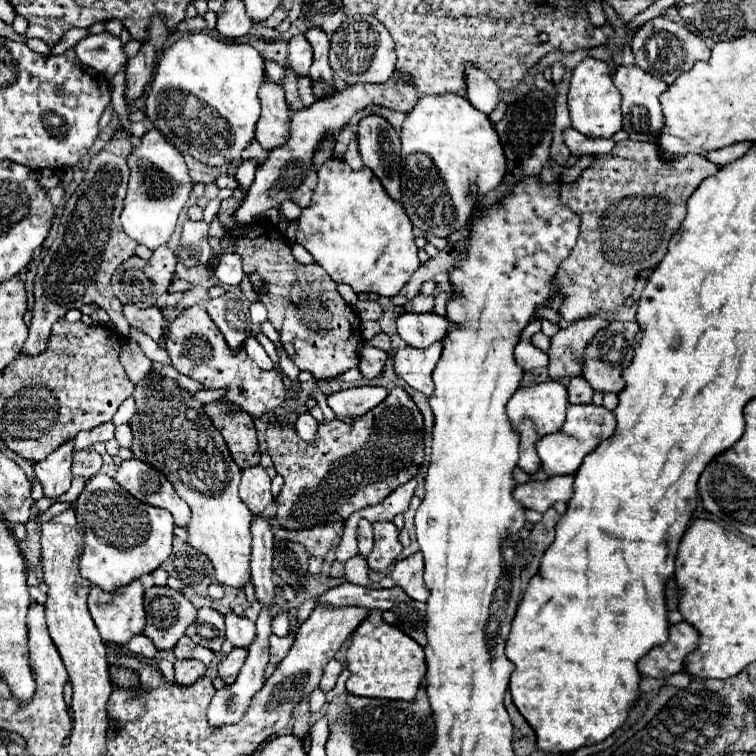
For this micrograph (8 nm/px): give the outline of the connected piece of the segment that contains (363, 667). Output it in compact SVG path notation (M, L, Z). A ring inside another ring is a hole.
M371 610L371 614L359 624L359 628L351 636L351 644L345 654L347 668L351 672L347 680L347 692L369 698L413 700L425 676L423 648L399 628L383 622L381 614L383 612L379 610Z

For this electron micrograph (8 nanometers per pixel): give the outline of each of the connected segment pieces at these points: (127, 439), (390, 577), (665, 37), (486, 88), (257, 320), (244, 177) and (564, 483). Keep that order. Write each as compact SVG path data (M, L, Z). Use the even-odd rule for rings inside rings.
M121 424L115 428L115 440L119 442L119 446L129 448L131 446L131 428L129 424Z
M415 552L413 556L395 562L393 570L377 584L379 588L391 588L399 586L405 590L405 594L417 602L425 602L429 592L423 584L423 554Z
M659 16L649 20L647 24L643 24L635 36L633 36L633 54L635 54L635 64L639 68L643 68L645 72L651 72L653 76L661 78L667 84L673 84L677 76L681 76L683 72L691 70L695 62L699 60L709 60L711 50L707 48L707 44L693 34L691 30L687 30L685 26Z
M467 66L465 68L465 84L467 84L467 100L481 110L483 114L489 114L497 102L499 102L499 86L487 76L487 72Z
M251 302L251 320L257 326L261 326L267 320L267 310L261 302Z
M243 160L241 162L241 166L237 168L237 180L243 184L243 186L251 186L251 182L253 182L253 176L255 176L255 170L257 170L257 162L255 160Z
M575 474L571 476L553 476L547 478L545 482L527 482L517 486L517 500L537 512L547 512L555 502L563 500L567 502L573 492L573 480Z

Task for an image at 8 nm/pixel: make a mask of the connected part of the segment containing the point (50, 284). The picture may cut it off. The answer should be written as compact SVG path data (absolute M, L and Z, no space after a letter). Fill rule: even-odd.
M117 130L111 142L91 158L83 182L67 200L61 226L55 242L49 246L45 258L39 264L35 276L35 306L33 320L29 326L29 336L23 344L21 354L37 356L47 348L51 338L51 326L71 308L81 308L83 304L95 304L107 312L119 312L121 302L113 296L111 276L127 258L135 256L135 240L131 240L121 226L119 214L123 210L123 200L127 194L129 166L127 156L133 152L131 142L123 130ZM65 306L65 312L63 312Z

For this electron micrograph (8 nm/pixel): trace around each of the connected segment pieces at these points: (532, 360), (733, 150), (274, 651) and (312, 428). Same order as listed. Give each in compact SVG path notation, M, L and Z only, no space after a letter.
M539 320L531 322L531 324L525 328L525 332L523 332L523 336L521 336L521 342L519 342L517 348L515 348L515 360L517 360L517 364L519 364L523 370L527 370L527 372L531 372L531 370L535 370L535 368L547 366L547 354L541 352L541 350L537 350L537 348L531 344L531 336L533 336L535 332L539 332L539 326L541 326Z
M733 144L733 146L727 146L727 148L719 148L719 150L713 150L709 152L705 158L717 166L723 166L723 164L729 164L731 160L735 158L741 158L747 148L751 148L753 144Z
M297 610L288 611L290 621L289 636L285 636L285 638L271 636L271 638L269 638L269 662L271 662L271 664L279 664L279 662L287 656L287 652L291 650L291 644L293 644L295 638L293 628L296 623L296 613Z
M309 412L299 414L295 428L297 428L297 434L307 442L313 442L317 436L317 420L313 420L313 416Z

